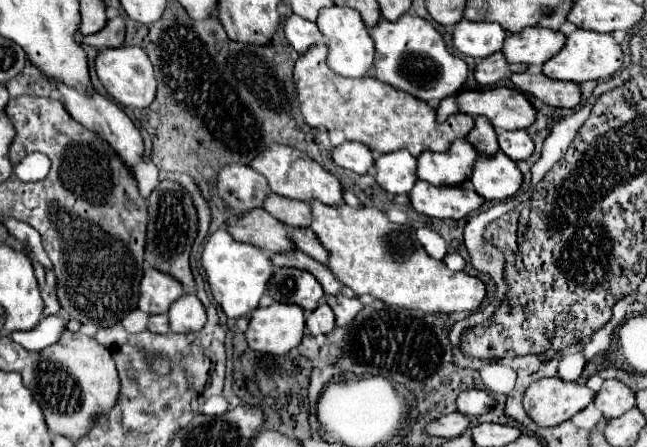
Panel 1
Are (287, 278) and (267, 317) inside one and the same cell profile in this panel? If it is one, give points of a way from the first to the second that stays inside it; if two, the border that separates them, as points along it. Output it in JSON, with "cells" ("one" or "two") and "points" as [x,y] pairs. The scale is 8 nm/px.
{"cells":"two","points":[[276,301],[285,304],[299,305],[305,312]]}

